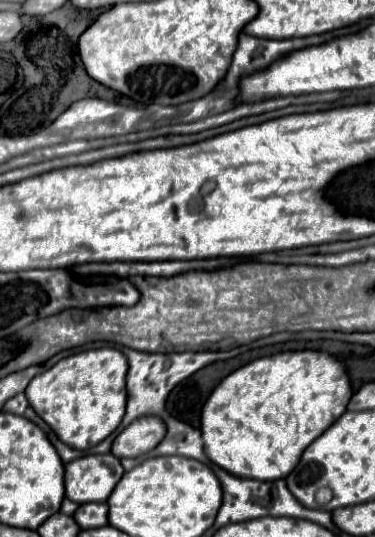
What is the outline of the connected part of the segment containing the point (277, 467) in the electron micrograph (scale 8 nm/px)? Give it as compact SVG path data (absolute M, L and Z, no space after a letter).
M285 351L255 359L229 373L207 399L201 413L203 447L207 457L237 477L277 481L287 477L299 463L303 451L345 413L351 399L351 383L345 365L325 351Z

